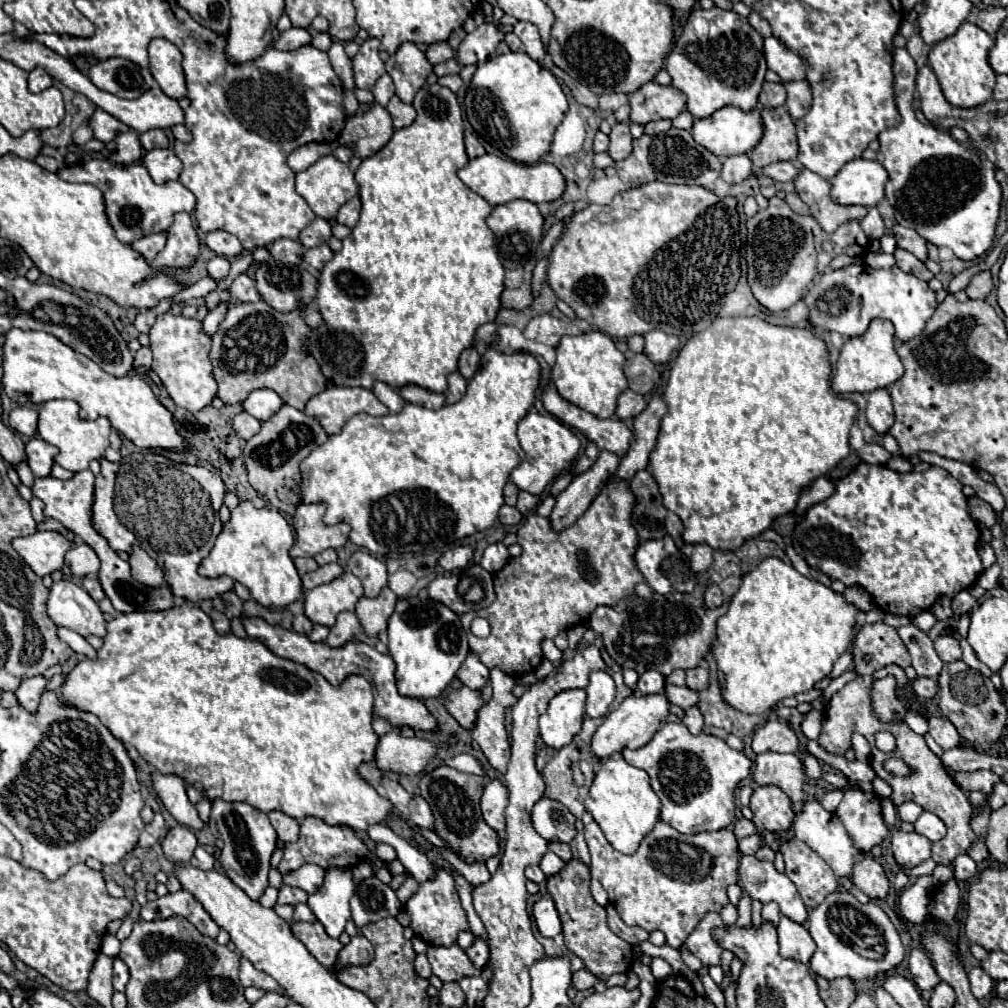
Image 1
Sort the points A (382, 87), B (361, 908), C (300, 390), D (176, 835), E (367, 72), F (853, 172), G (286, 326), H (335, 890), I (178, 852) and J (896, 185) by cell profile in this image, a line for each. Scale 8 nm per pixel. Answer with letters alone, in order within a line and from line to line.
A
B
C G
D I
E
F
H
J

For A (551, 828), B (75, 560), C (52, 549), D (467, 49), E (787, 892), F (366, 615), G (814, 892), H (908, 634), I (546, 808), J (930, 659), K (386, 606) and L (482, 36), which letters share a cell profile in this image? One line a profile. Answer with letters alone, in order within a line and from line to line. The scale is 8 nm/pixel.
A I
B
C
D L
E
F K
G
H J

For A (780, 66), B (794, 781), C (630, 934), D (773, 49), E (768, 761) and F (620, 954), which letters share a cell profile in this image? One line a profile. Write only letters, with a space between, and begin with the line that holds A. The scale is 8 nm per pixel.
A D
B E
C
F

